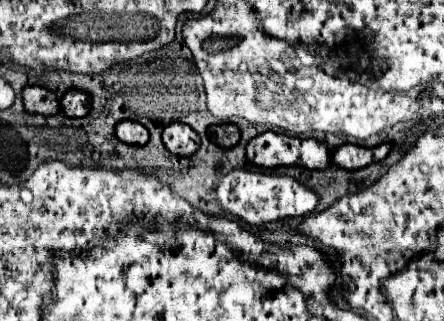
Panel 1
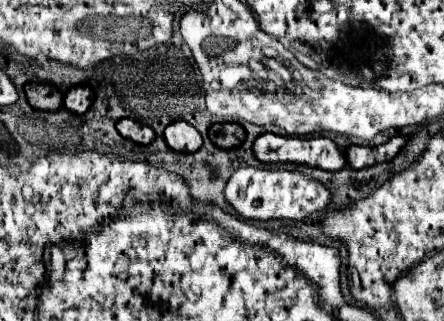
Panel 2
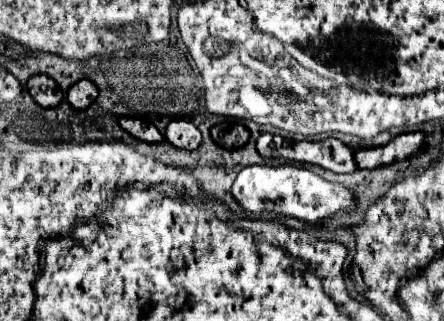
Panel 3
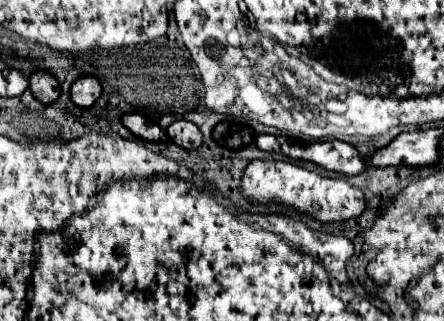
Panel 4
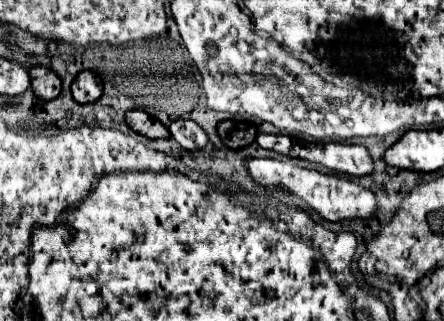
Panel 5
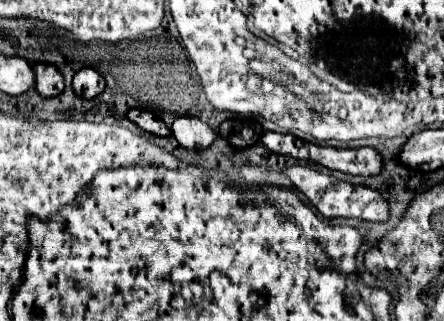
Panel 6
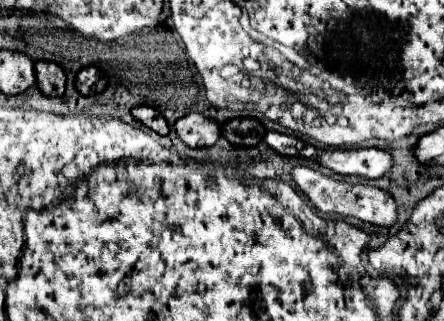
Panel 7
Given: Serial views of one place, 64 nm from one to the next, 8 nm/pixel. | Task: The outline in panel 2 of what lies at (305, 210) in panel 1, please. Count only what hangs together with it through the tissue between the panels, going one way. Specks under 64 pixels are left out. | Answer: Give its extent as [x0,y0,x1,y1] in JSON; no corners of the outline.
[226,166,332,220]

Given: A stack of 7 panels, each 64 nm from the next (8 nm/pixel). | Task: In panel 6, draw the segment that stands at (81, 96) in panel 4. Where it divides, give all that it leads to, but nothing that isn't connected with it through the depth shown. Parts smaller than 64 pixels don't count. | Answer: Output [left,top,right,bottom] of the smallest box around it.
[74,68,106,98]

